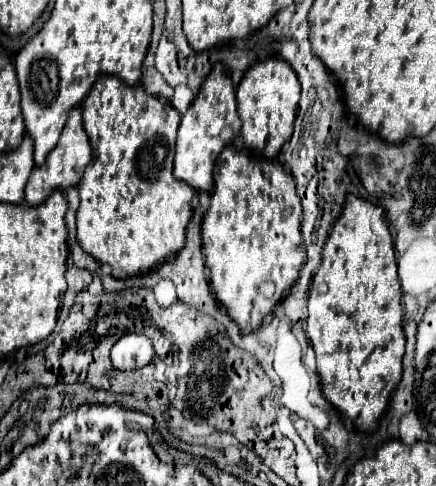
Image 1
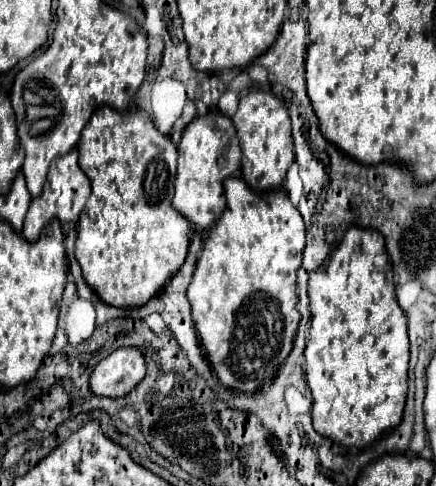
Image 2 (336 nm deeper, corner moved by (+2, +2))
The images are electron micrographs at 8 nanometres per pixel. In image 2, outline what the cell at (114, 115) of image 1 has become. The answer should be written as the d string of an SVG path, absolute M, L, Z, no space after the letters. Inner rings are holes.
M103 105L95 109L87 121L79 149L79 167L91 179L91 197L83 215L77 221L75 255L83 269L87 285L105 301L115 307L145 305L145 301L159 293L159 289L183 265L189 247L191 223L171 205L173 181L177 169L177 145L169 135L163 135L153 125L151 117L137 107L125 111Z

